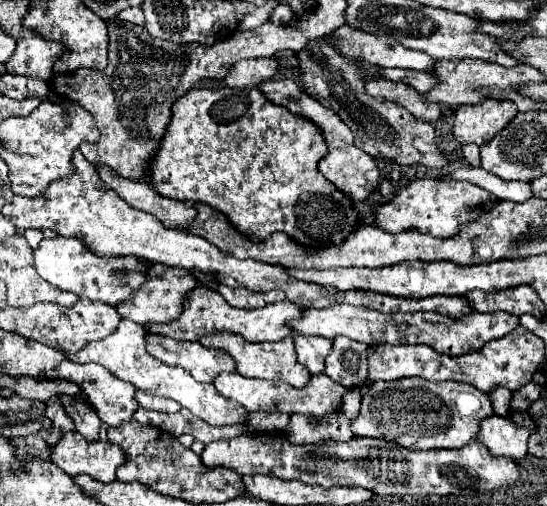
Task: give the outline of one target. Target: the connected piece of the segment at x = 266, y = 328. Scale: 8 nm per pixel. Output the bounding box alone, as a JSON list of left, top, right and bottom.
[147,285,303,343]

